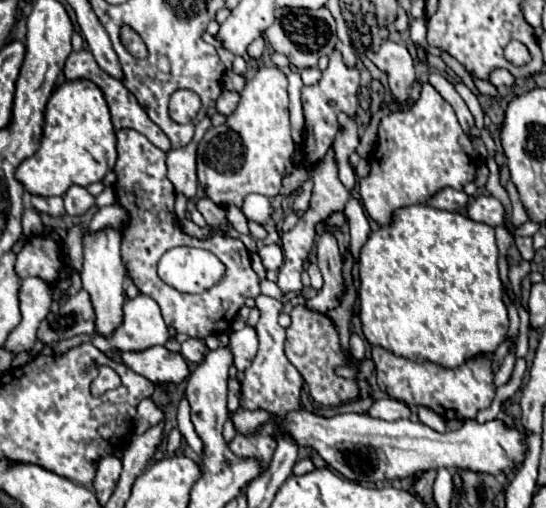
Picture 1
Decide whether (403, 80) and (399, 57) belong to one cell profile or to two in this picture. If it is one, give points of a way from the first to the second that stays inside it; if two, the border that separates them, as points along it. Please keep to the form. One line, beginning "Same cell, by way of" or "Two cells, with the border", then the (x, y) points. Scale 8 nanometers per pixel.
Same cell, by way of (397, 69)

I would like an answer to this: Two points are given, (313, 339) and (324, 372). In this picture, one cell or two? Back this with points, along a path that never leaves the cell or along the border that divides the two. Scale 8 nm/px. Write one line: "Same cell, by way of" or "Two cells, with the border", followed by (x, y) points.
Same cell, by way of (318, 353)

